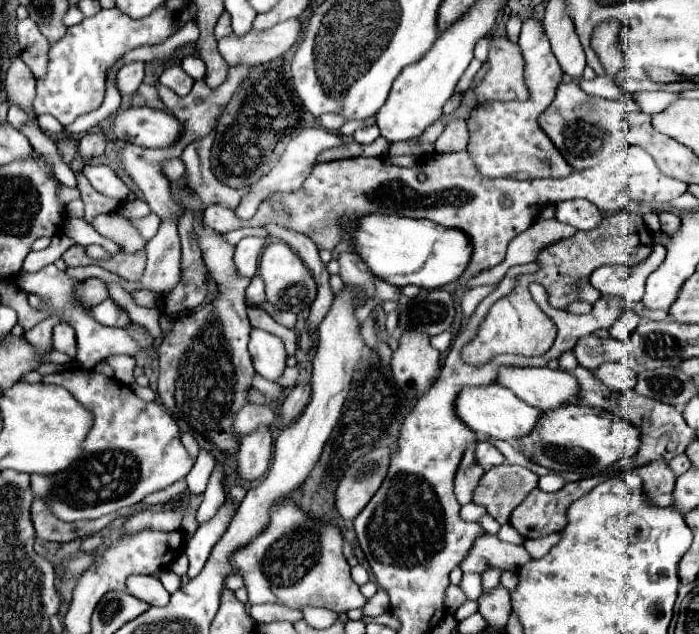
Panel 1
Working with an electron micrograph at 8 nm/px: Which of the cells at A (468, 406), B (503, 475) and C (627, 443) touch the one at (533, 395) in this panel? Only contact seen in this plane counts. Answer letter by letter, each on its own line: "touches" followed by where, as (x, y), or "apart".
A: touches (520, 397)
B: apart
C: touches (562, 406)

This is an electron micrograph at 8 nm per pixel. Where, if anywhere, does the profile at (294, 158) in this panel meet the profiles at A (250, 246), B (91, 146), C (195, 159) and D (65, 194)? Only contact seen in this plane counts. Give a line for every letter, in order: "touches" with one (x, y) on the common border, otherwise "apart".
A: apart
B: apart
C: touches (243, 197)
D: apart

